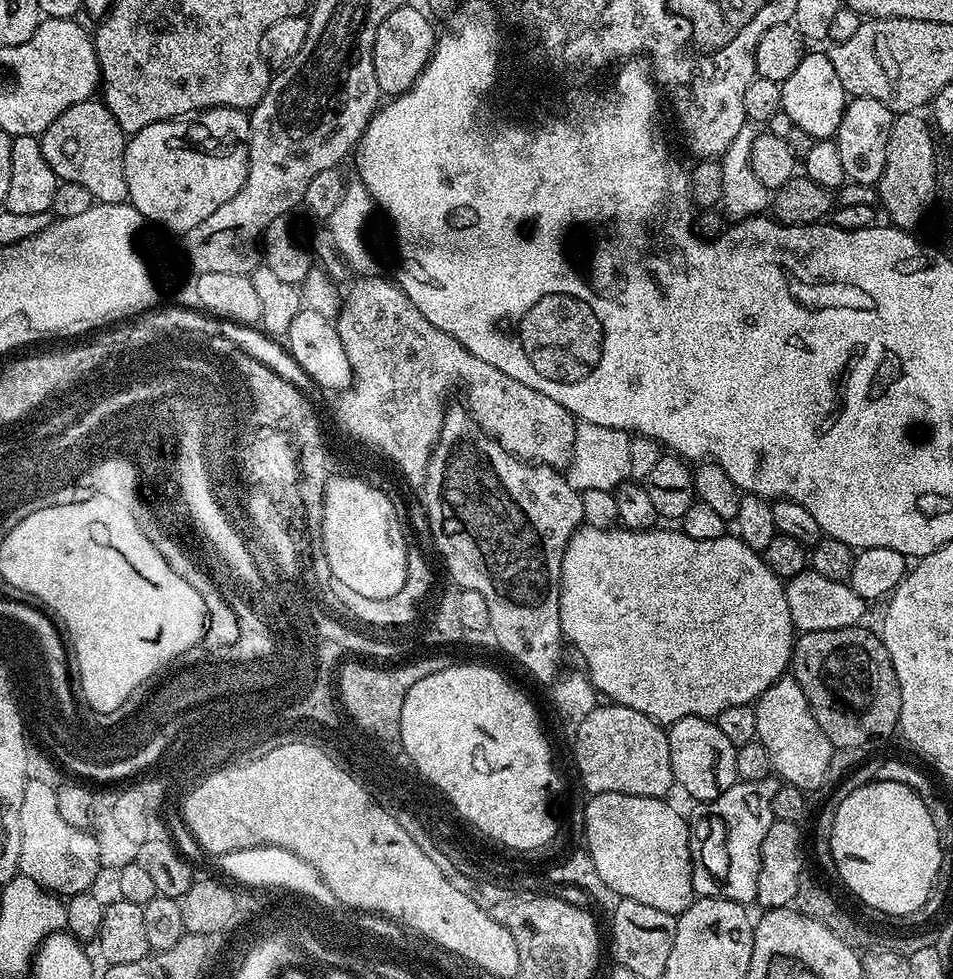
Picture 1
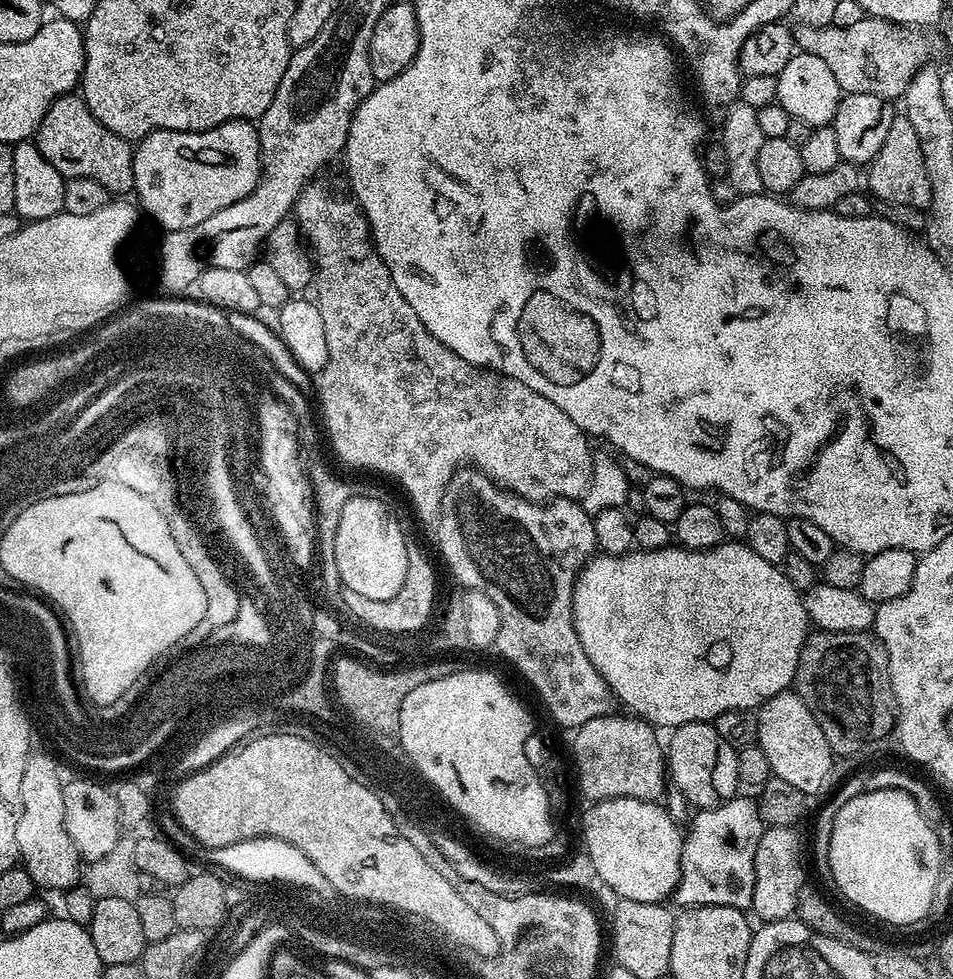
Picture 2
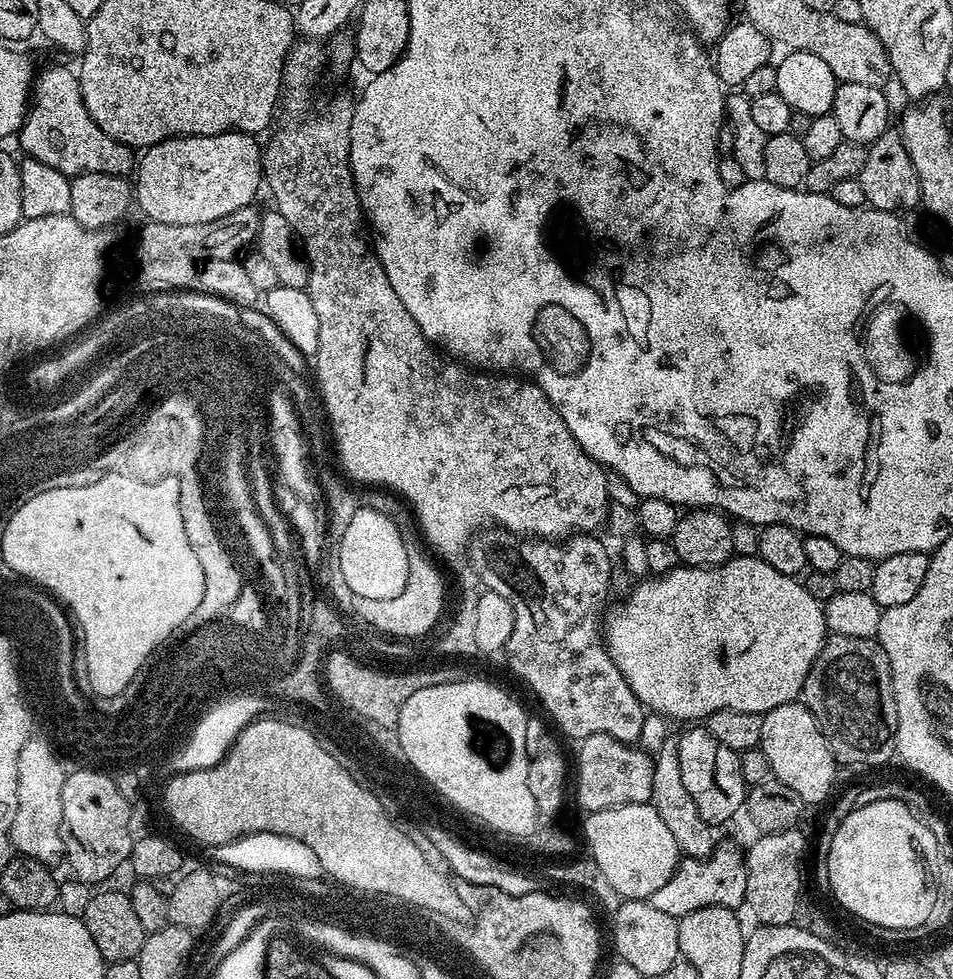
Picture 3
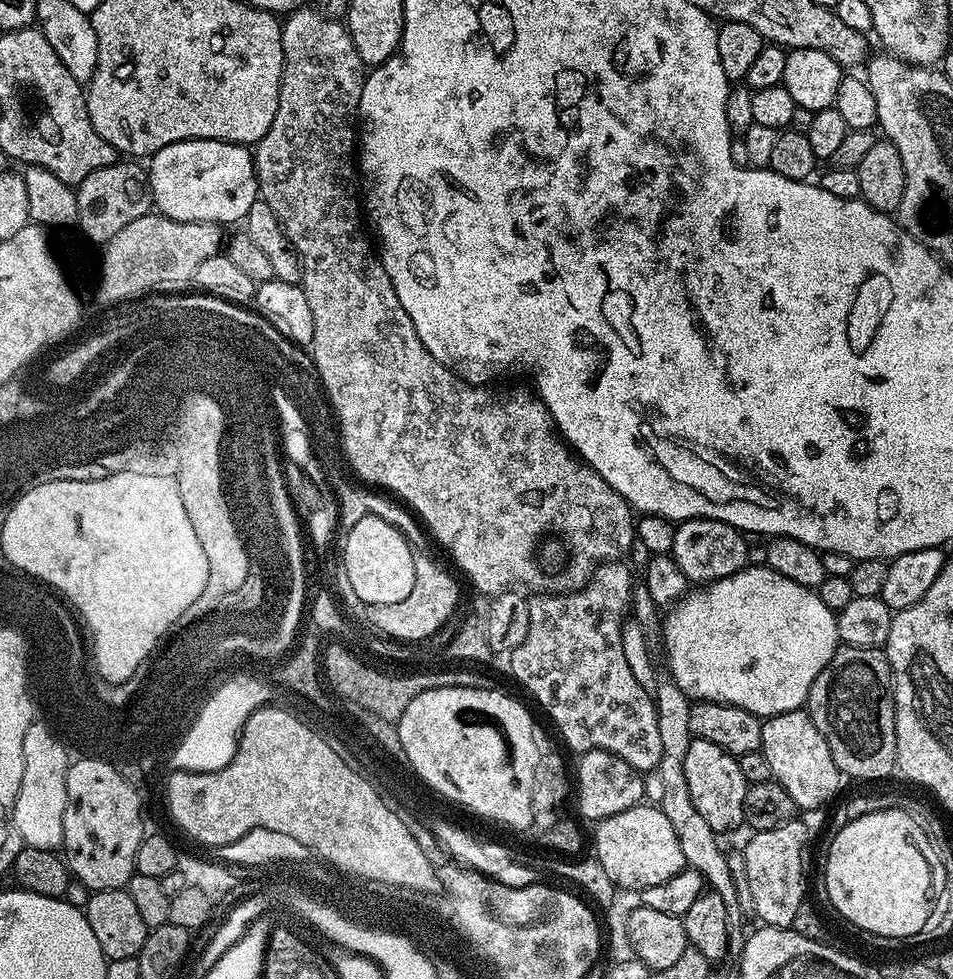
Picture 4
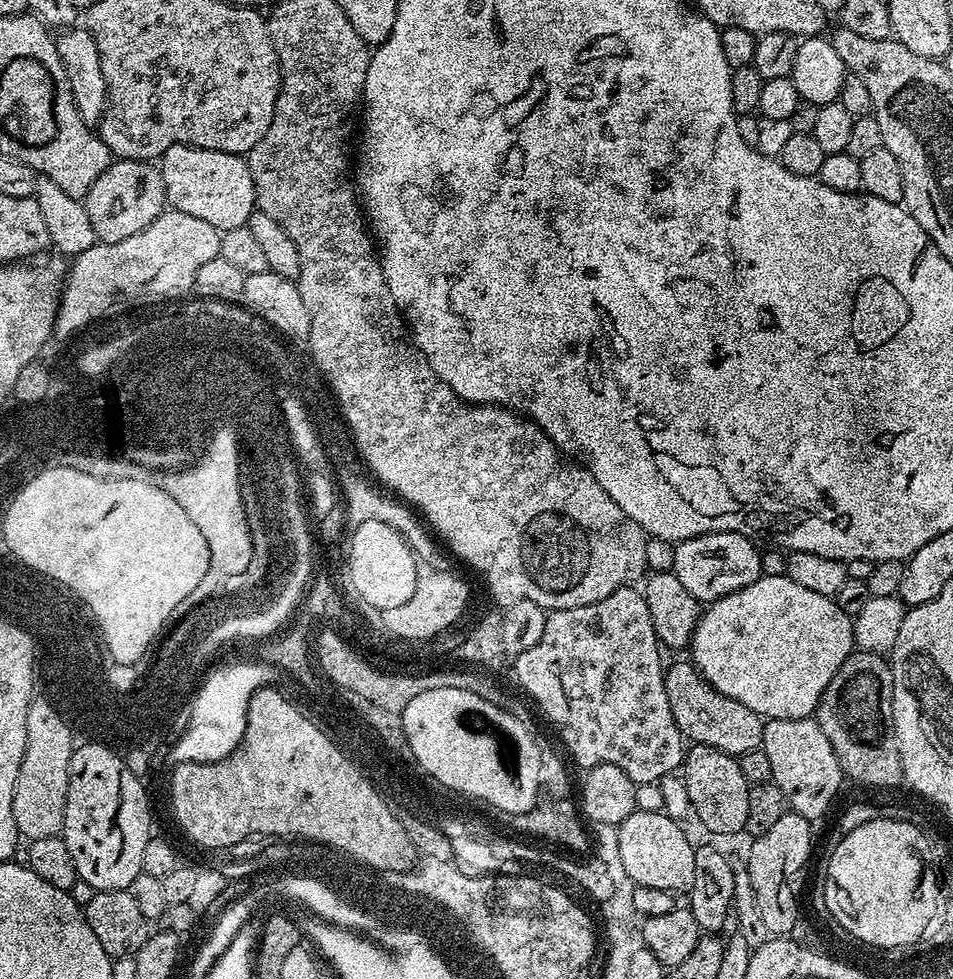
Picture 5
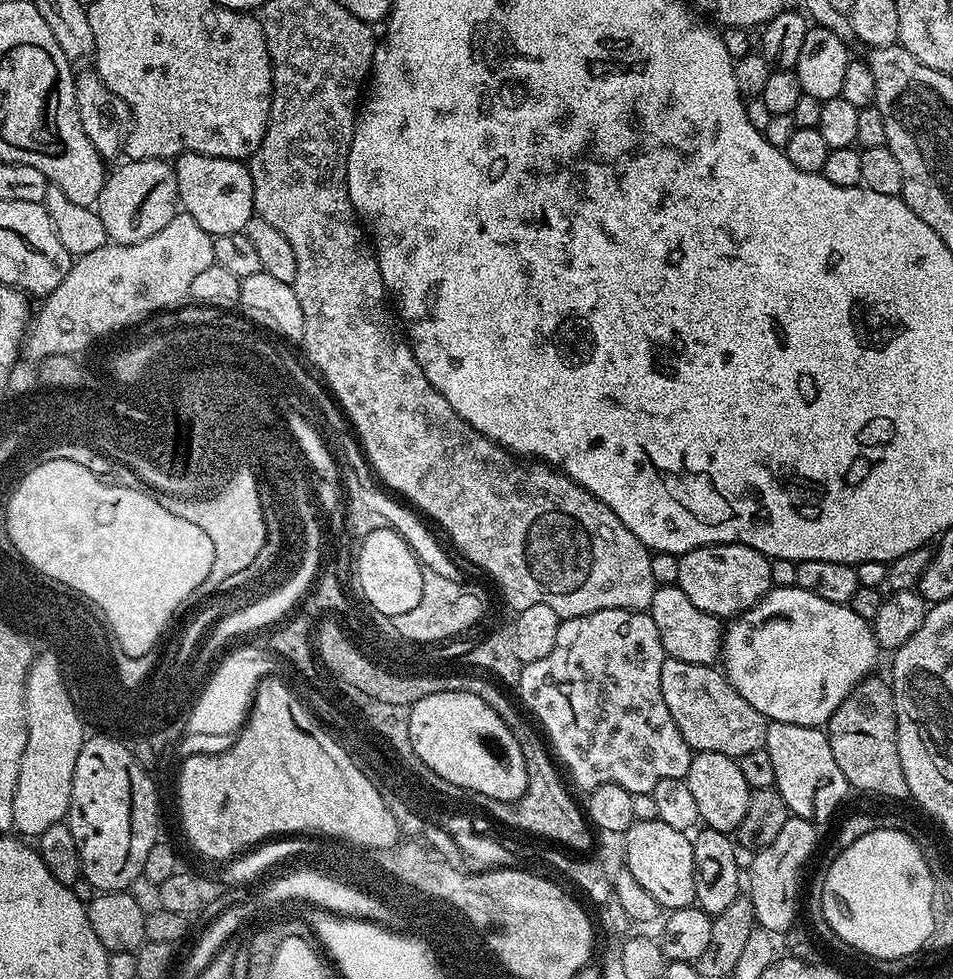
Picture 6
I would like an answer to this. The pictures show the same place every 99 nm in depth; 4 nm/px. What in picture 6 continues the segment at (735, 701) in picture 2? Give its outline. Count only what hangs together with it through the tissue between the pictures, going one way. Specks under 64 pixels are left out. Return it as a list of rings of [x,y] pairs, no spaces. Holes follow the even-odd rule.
[[[773,587],[754,607],[729,624],[732,625],[727,625],[722,641],[722,671],[734,690],[769,722],[790,722],[811,728],[827,725],[846,694],[875,669],[872,667],[882,655],[871,623],[858,618],[851,606],[826,602],[826,598],[798,587]]]

